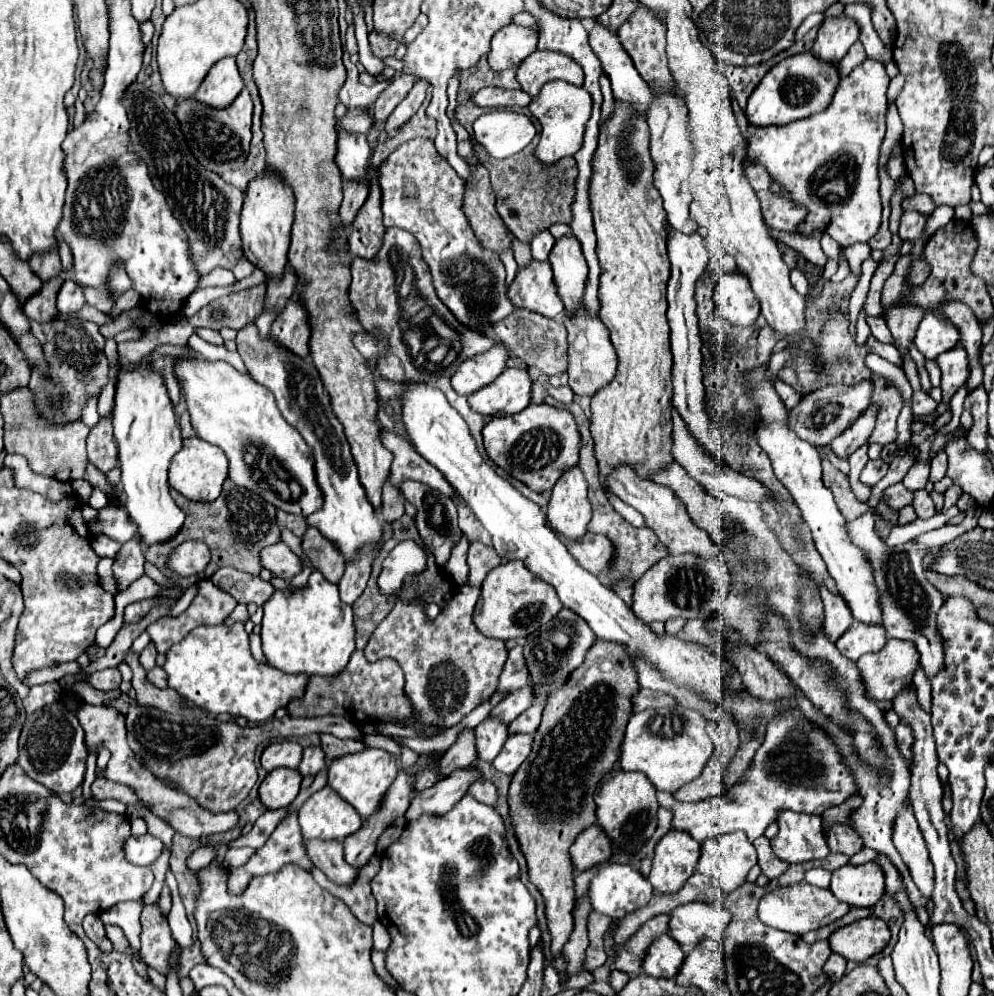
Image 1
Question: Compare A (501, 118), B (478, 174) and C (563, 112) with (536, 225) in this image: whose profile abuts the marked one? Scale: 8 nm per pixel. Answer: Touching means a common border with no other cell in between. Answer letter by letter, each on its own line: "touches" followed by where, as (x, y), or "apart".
A: touches (489, 155)
B: touches (495, 196)
C: touches (551, 165)

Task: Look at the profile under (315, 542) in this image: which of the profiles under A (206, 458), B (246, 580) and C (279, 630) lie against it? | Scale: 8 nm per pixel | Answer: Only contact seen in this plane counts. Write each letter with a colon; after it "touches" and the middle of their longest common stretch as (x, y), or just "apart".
A: apart
B: apart
C: touches (324, 576)

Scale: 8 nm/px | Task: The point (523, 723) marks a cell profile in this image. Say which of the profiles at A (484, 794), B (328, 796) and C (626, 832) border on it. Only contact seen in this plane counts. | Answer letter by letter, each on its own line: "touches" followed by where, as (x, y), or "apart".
A: apart
B: apart
C: apart

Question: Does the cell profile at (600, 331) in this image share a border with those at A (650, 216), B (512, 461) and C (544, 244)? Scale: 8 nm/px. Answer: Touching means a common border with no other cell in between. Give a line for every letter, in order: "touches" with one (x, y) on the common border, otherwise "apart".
A: touches (613, 350)
B: apart
C: apart

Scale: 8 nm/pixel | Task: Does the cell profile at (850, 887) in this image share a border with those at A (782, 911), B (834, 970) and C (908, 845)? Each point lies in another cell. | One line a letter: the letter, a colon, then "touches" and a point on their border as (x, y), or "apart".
A: touches (838, 898)
B: apart
C: apart

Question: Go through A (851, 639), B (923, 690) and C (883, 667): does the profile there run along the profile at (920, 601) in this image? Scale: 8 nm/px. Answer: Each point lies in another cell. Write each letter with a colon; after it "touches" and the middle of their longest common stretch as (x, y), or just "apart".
A: touches (885, 630)
B: touches (924, 673)
C: touches (913, 642)

